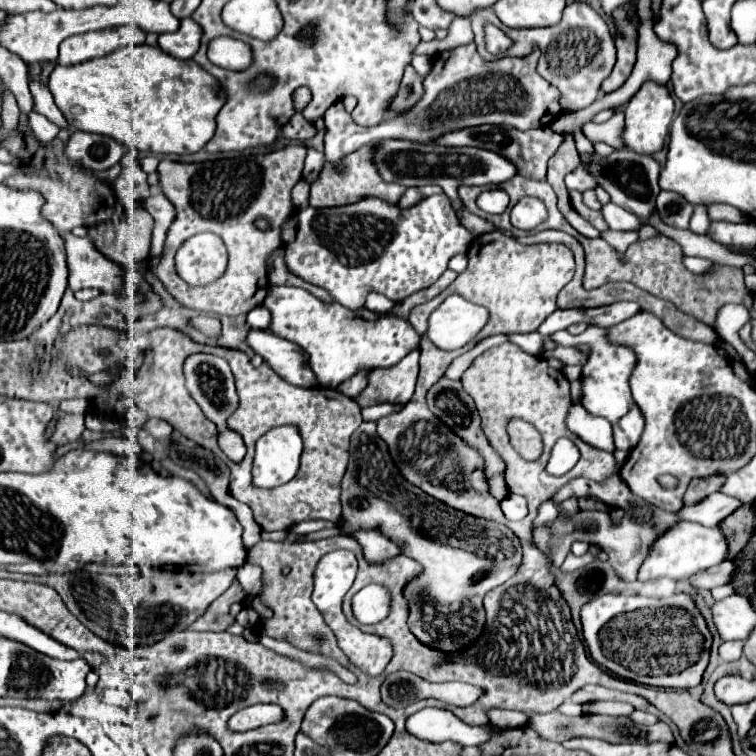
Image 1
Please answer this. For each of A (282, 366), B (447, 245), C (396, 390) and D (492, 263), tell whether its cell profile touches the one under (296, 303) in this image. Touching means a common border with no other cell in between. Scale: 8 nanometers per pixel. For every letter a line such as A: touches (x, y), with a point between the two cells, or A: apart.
A: touches (301, 349)
B: touches (348, 307)
C: touches (397, 362)
D: touches (413, 328)

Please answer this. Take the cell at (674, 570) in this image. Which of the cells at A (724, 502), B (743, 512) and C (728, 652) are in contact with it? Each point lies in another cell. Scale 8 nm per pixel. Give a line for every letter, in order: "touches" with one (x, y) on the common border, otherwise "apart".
A: touches (699, 523)
B: touches (725, 539)
C: apart

